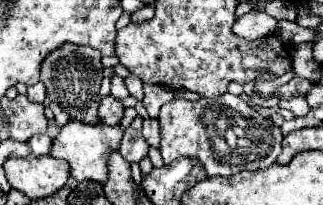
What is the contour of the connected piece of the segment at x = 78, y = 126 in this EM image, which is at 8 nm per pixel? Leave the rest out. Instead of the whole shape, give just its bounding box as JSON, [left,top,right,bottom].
[51,122,121,182]

